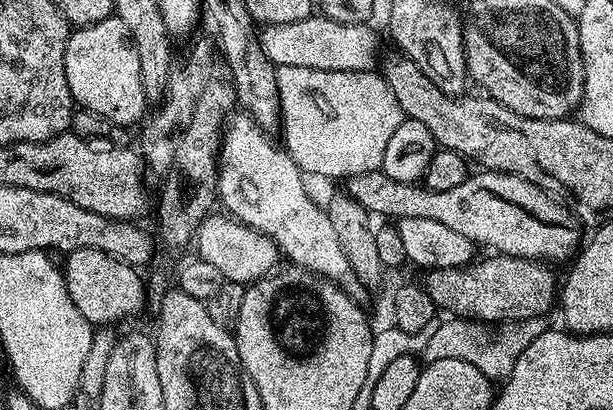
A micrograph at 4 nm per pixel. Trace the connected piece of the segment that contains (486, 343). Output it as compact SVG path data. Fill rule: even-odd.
M536 317L518 321L502 322L466 322L462 319L449 318L441 325L437 332L429 337L429 344L421 353L422 359L429 363L443 358L455 357L460 360L471 361L480 371L488 375L490 381L501 382L509 377L519 354L523 352L539 336L547 330L546 319Z

